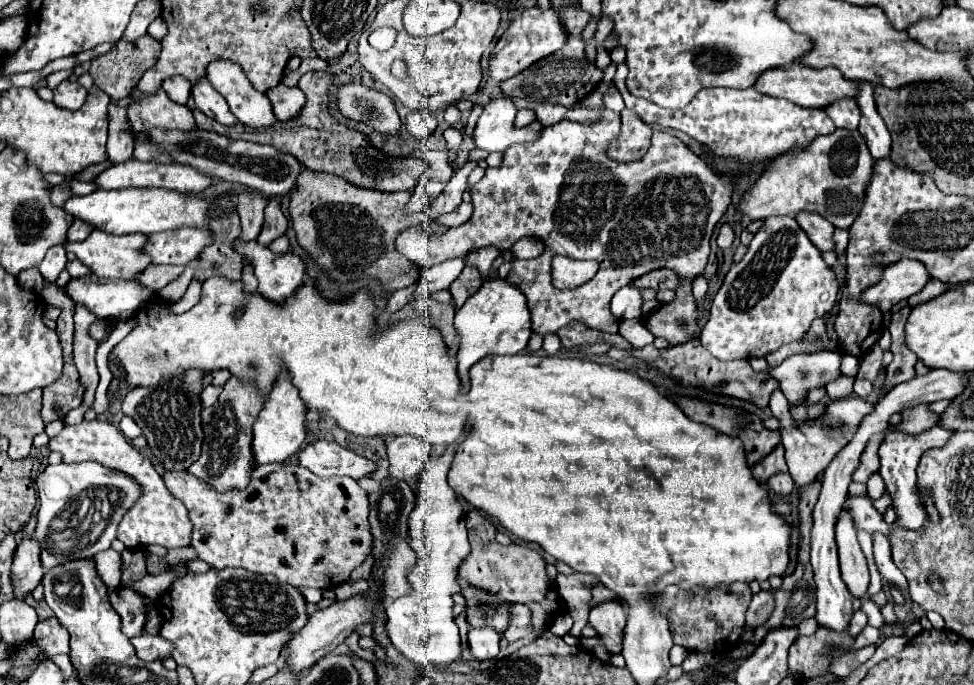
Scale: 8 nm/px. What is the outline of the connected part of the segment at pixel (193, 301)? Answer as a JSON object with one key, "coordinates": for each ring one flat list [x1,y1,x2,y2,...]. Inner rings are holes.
{"coordinates":[[193,278,184,296,181,298,180,301,171,305,170,311,175,314,182,314,188,311,199,302,200,295,201,284,199,284,198,280,195,280,195,278]]}

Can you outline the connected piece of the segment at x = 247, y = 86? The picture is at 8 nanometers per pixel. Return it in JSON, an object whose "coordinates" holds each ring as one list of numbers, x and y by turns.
{"coordinates":[[217,60,207,68,207,80,219,94,223,94,241,124,249,128,269,128,277,122,269,98,251,88,251,82,239,64]]}

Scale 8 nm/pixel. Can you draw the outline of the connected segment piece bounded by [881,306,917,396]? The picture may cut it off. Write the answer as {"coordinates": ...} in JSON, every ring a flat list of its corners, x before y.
{"coordinates":[[906,306,901,311,892,314,891,326,891,354,893,354,893,362,885,368,885,382,881,388,881,396,885,396,891,388,895,388,895,384,907,382,915,376,915,364,917,364,917,356,905,346,905,324,911,312,911,307]]}

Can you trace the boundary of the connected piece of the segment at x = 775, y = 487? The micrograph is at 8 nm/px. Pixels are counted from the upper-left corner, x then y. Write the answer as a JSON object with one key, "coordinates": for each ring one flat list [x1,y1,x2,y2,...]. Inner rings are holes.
{"coordinates":[[777,472,777,476,771,476,767,480,767,486,769,486,769,490,773,490,777,494,783,494,783,496,791,494,791,490,795,488,789,472]]}

